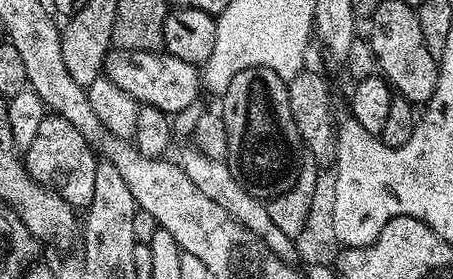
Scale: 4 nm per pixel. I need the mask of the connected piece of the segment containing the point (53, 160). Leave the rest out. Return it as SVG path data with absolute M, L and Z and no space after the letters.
M55 115L45 116L38 127L38 135L34 135L34 143L23 154L24 165L30 175L47 189L53 189L66 203L70 203L77 211L87 210L90 199L94 199L94 171L97 158L92 157L93 146L81 133L74 131L66 119Z

